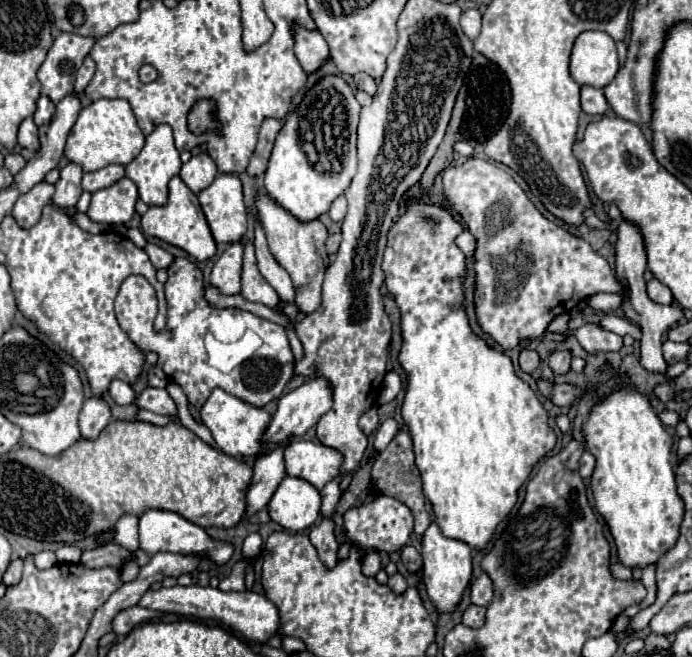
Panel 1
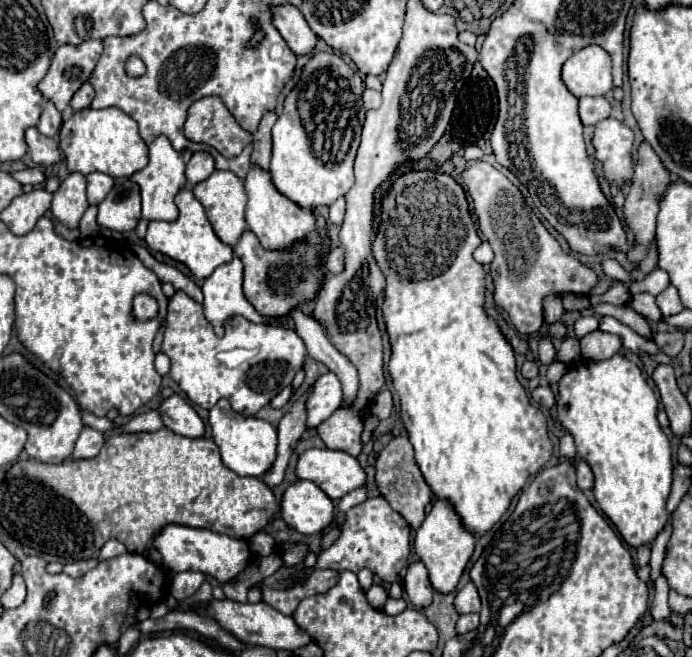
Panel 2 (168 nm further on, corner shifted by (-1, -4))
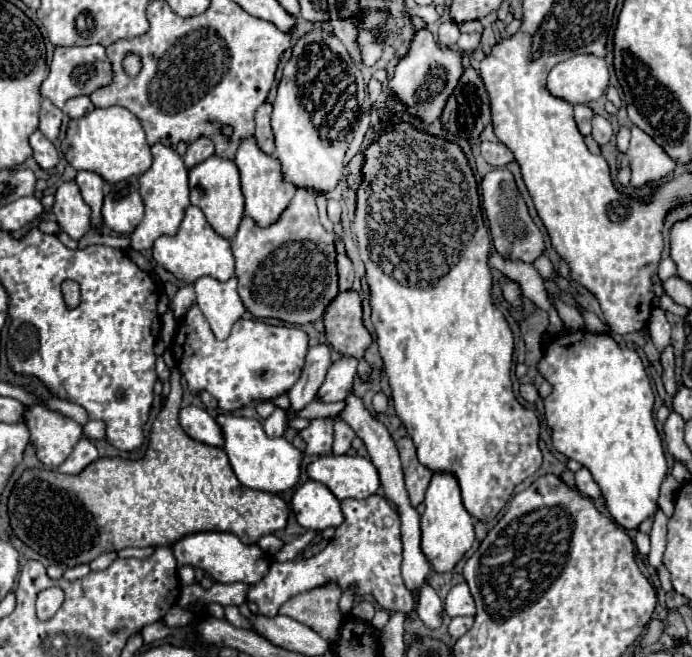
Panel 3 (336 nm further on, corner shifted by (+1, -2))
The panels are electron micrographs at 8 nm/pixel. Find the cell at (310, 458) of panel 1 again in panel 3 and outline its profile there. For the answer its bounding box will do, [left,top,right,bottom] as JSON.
[309,454,379,500]

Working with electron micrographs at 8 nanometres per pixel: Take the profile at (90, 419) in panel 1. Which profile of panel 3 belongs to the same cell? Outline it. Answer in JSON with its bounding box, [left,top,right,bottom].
[57,438,97,474]

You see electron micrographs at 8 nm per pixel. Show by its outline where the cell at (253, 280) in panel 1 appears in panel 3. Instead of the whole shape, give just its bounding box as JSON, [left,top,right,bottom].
[231,188,339,324]

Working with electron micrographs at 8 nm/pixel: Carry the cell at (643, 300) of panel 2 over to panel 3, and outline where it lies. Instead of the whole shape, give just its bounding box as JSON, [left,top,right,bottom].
[649,308,671,352]

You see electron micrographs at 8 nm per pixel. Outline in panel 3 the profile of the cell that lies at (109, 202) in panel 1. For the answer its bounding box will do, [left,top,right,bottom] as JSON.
[103,176,143,234]

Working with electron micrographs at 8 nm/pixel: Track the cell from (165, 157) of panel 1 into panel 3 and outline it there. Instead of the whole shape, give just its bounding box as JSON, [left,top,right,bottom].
[131,144,189,250]

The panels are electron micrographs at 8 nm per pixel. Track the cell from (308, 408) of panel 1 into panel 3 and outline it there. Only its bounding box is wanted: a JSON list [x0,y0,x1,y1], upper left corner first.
[319,356,357,402]

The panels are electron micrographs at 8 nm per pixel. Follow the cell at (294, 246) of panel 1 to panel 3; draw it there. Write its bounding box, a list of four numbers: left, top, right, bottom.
[235,136,297,226]

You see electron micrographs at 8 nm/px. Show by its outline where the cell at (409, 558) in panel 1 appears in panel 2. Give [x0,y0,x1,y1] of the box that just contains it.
[403,560,433,610]

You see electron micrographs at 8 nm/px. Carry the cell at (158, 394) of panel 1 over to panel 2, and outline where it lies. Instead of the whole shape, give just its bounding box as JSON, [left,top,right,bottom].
[157,394,205,438]

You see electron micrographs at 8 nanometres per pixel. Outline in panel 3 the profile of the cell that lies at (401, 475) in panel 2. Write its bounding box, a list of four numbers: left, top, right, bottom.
[397,436,433,506]

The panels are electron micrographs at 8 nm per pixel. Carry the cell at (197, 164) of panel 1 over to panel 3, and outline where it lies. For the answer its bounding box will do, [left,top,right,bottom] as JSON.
[183,136,215,168]

